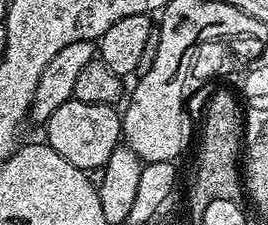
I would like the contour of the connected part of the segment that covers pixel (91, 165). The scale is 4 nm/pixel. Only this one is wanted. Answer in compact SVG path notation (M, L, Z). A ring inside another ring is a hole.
M72 99L65 102L47 119L45 125L45 143L65 162L73 162L73 166L84 170L99 170L107 163L109 154L120 147L123 121L118 107L110 104L94 104Z

